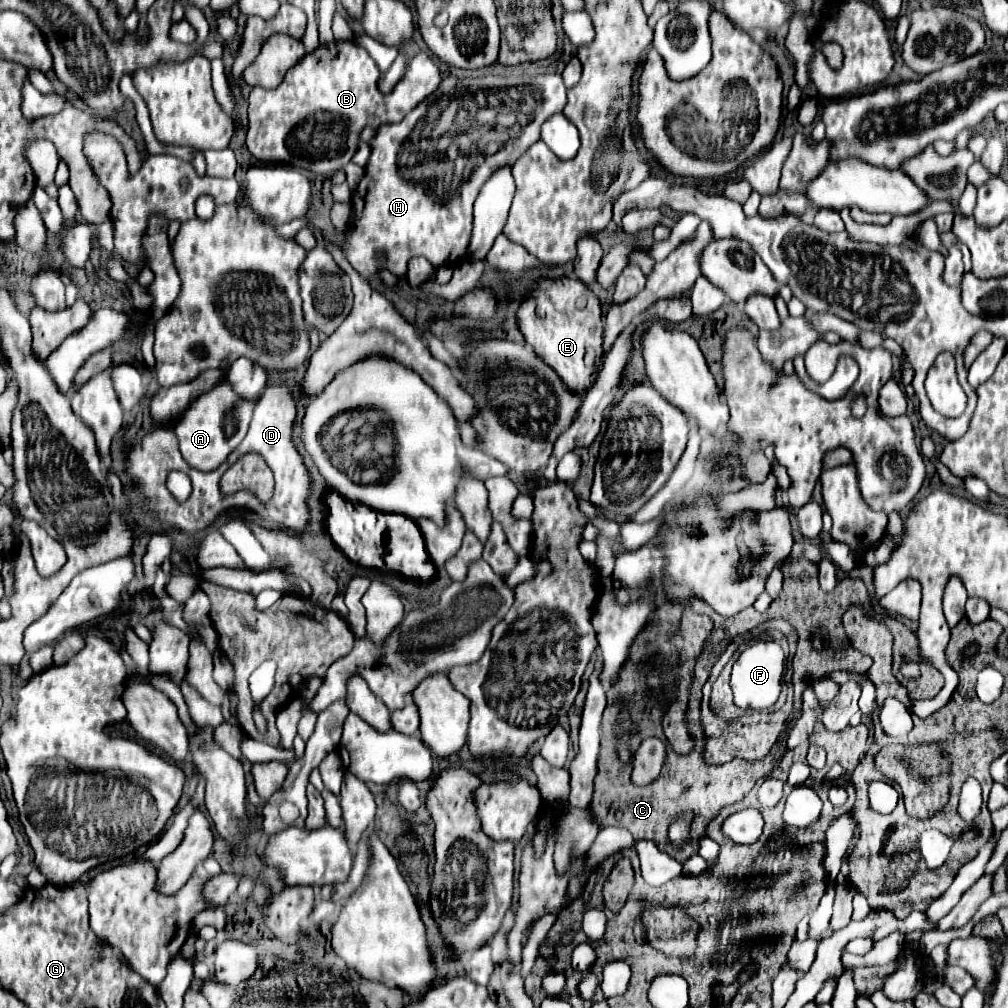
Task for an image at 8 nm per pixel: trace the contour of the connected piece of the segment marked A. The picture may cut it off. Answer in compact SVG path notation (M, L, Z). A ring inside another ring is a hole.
M222 378L212 390L194 398L184 408L182 416L174 424L184 460L204 472L218 468L228 458L228 454L244 440L256 402L258 402L258 396L248 400L248 398L242 398L240 394L236 394L232 384L228 384L226 378Z

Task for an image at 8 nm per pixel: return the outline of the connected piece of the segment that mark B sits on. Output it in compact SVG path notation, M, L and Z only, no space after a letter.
M334 42L332 46L316 48L314 52L306 54L302 62L298 62L286 72L278 88L266 90L256 86L250 92L250 98L248 98L250 128L246 136L248 150L262 162L280 162L294 168L306 168L316 174L326 174L326 172L344 168L356 154L358 134L368 122L372 128L378 128L380 124L386 124L386 122L400 122L412 108L416 108L416 104L420 104L426 96L430 96L438 88L442 80L442 72L428 54L420 52L410 62L406 74L400 78L400 82L390 92L390 96L378 90L378 78L380 78L380 70L376 62L370 58L370 54L364 48L356 46L354 42Z

